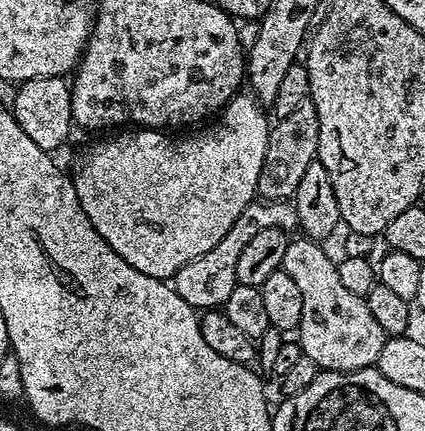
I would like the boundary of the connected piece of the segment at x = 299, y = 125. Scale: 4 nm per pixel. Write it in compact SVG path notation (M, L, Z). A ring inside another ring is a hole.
M306 100L304 105L288 117L277 120L270 128L268 149L265 150L264 161L258 178L257 198L262 201L293 200L300 180L308 165L315 162L319 143L319 118L313 103Z

